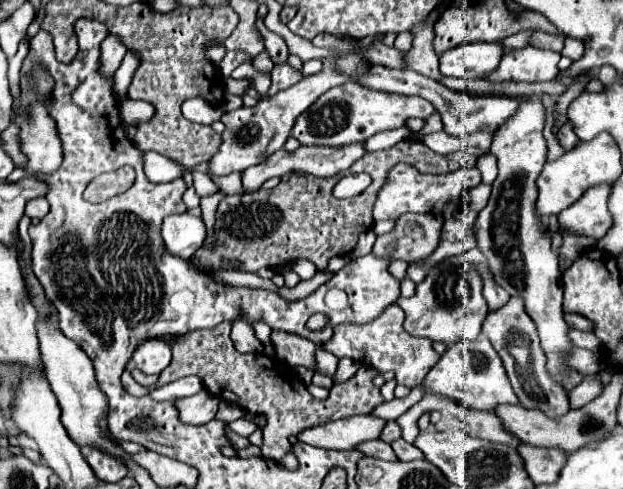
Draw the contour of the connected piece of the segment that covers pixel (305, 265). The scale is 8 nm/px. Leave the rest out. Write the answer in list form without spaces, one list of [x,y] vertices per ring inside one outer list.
[[[300,259],[293,263],[292,270],[296,272],[301,280],[311,279],[316,273],[316,266],[307,259]]]

